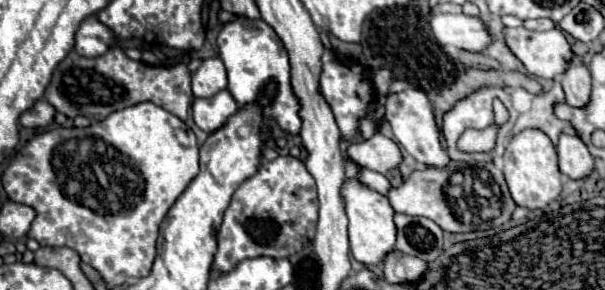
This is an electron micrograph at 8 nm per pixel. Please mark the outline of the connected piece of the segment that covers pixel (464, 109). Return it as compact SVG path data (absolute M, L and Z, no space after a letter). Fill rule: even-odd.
M483 88L483 90L477 90L475 94L467 96L463 102L457 102L453 110L449 110L443 118L443 134L445 134L445 140L447 140L447 152L451 156L451 160L461 160L461 162L471 162L471 160L477 160L477 162L491 162L495 156L503 154L505 152L505 146L507 146L507 140L509 140L509 132L511 132L511 126L515 124L515 110L511 106L511 100L507 98L507 94L503 92L503 88ZM495 98L503 98L503 104L505 108L509 110L509 120L497 130L497 144L491 152L473 152L473 154L467 154L467 152L461 152L457 148L457 140L459 136L465 132L465 128L477 128L477 130L485 130L489 126L495 124L495 112L493 112L493 100Z

